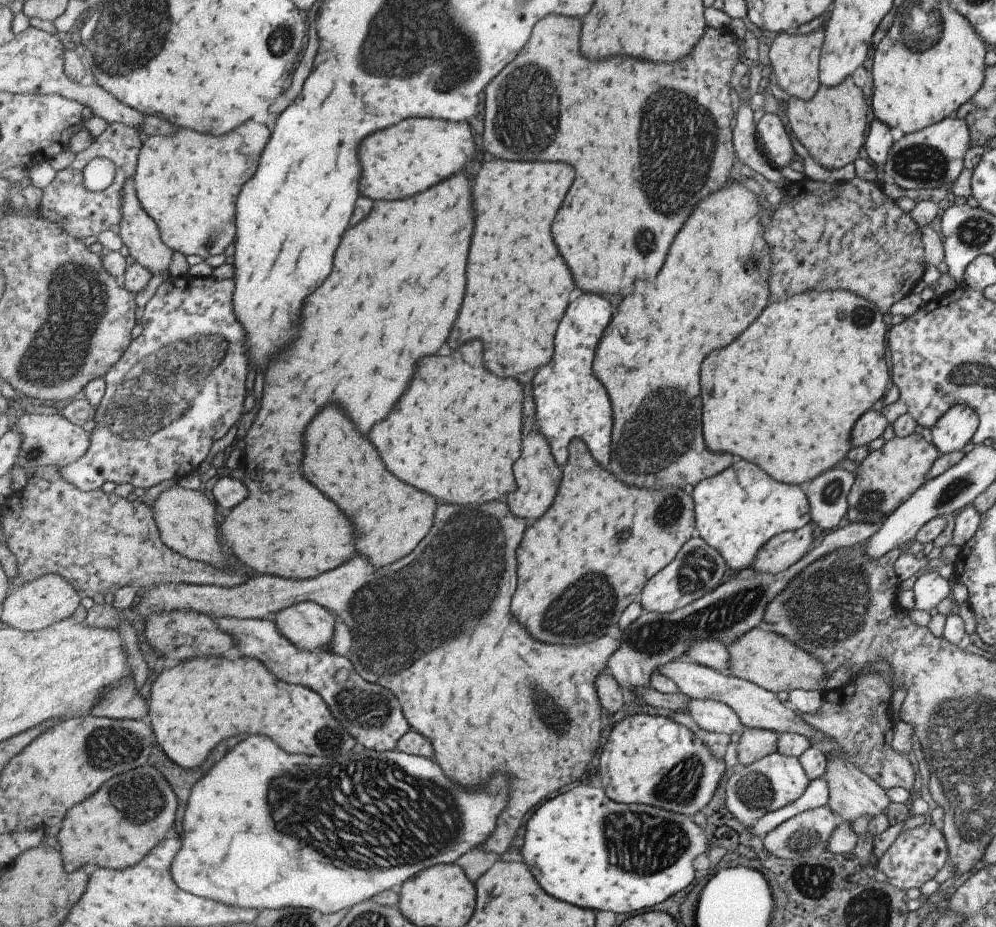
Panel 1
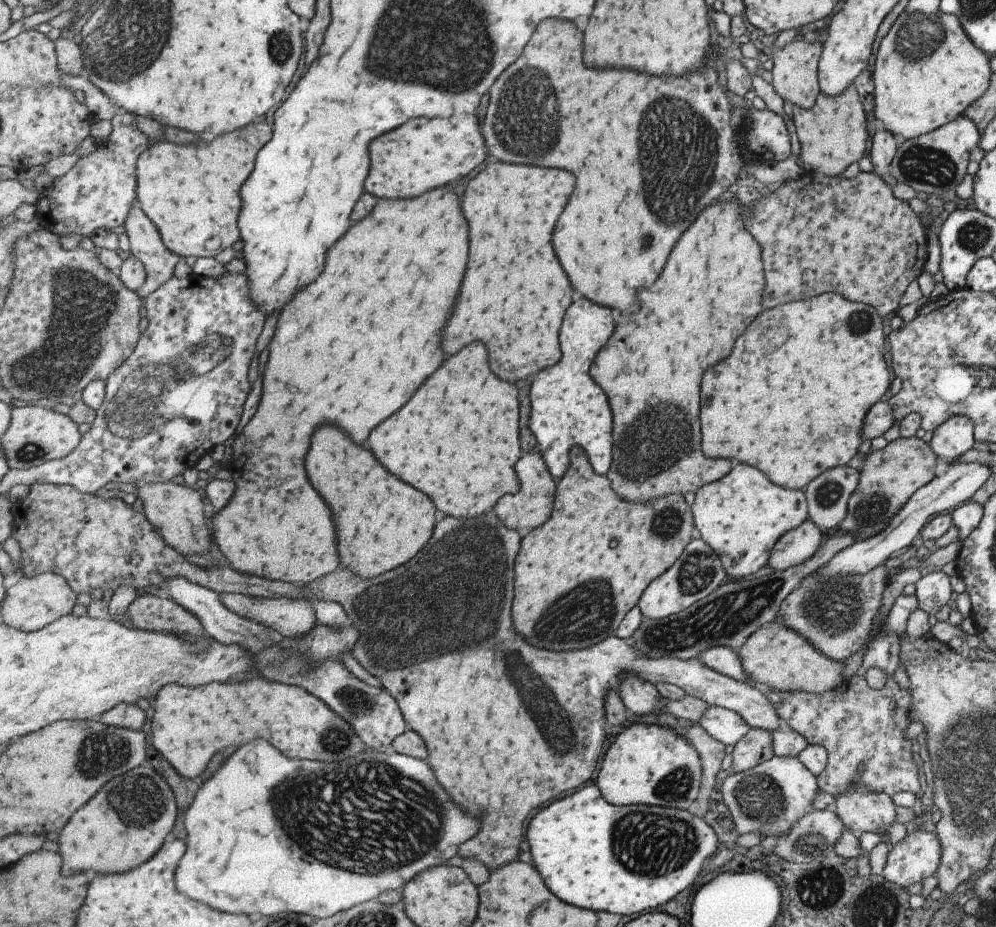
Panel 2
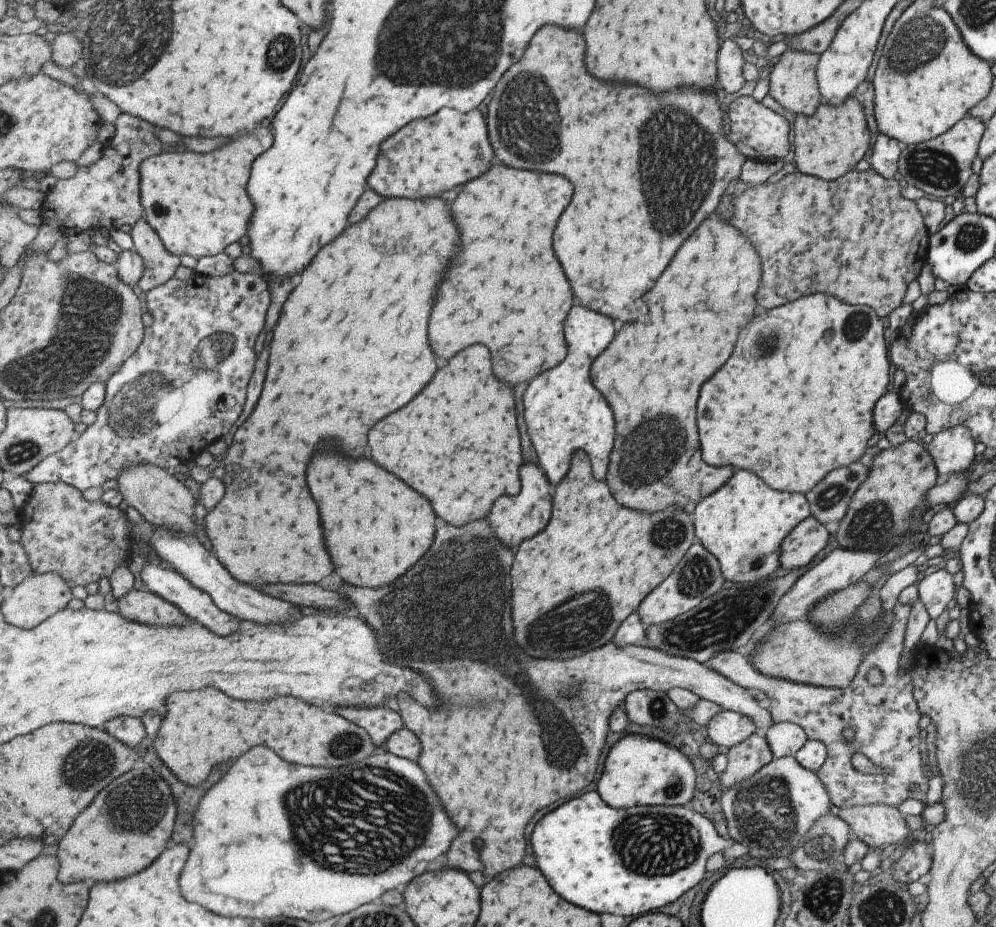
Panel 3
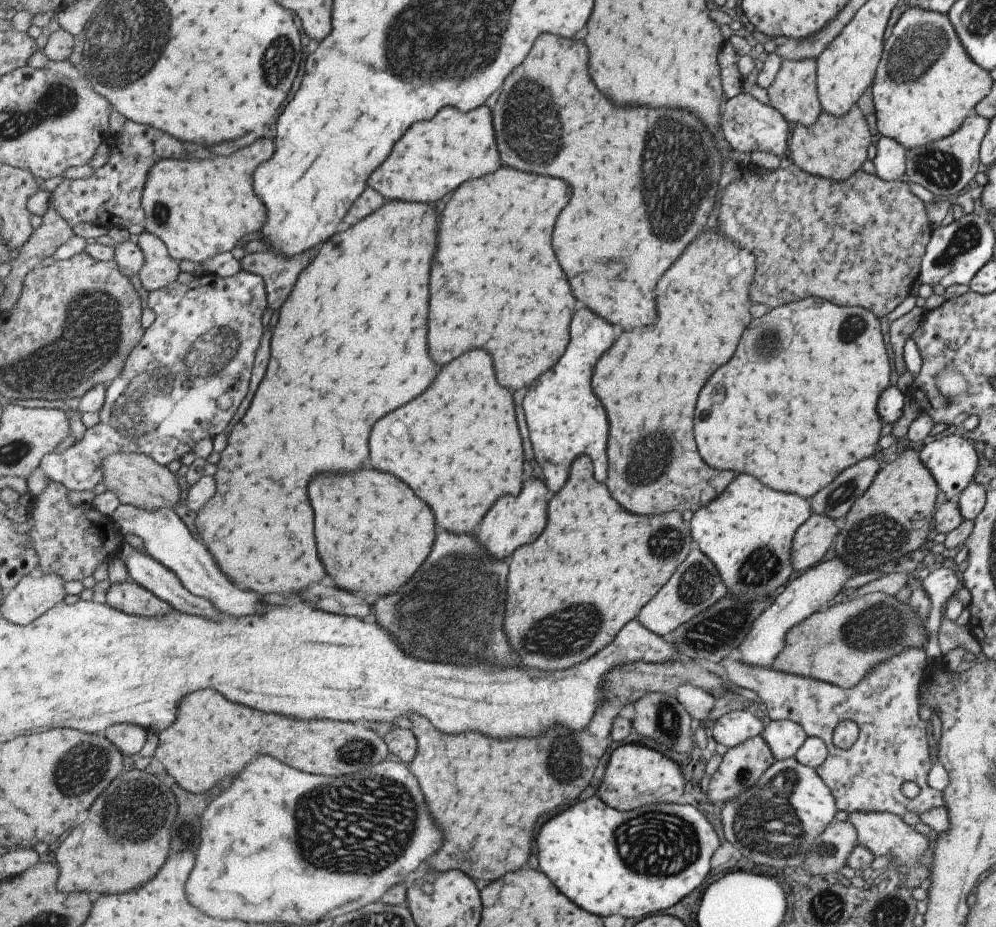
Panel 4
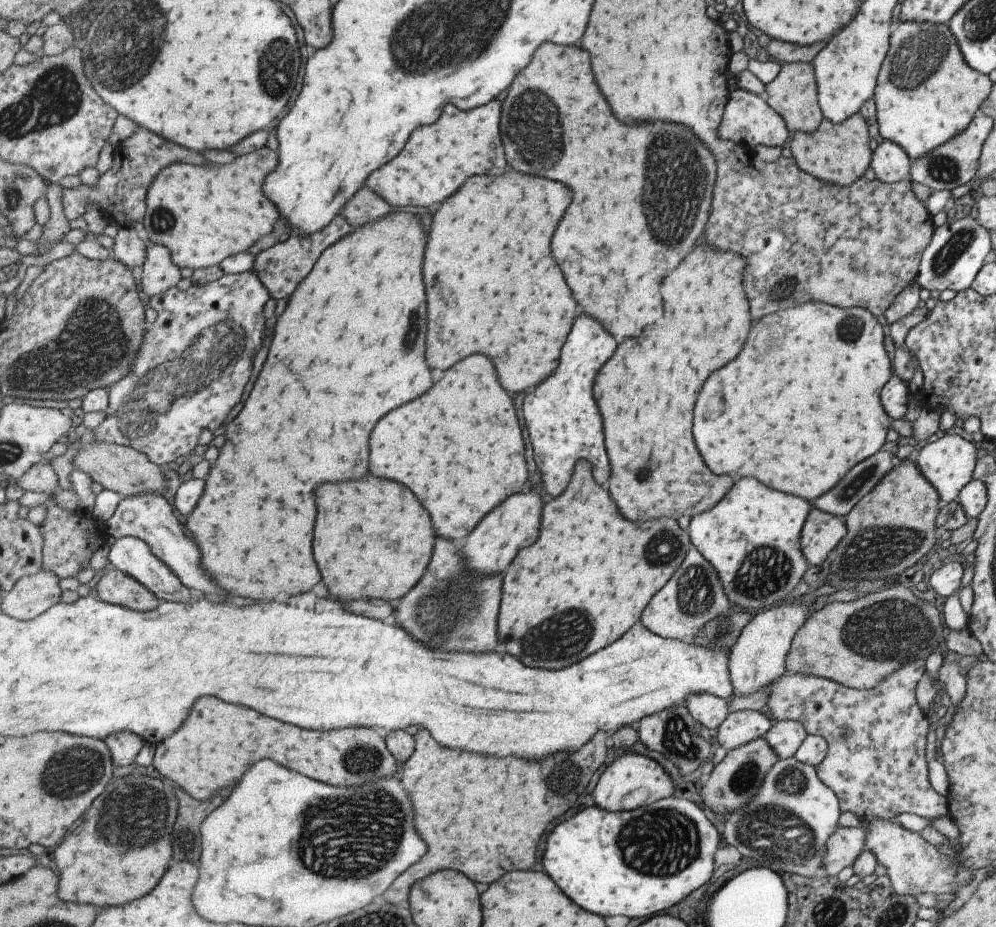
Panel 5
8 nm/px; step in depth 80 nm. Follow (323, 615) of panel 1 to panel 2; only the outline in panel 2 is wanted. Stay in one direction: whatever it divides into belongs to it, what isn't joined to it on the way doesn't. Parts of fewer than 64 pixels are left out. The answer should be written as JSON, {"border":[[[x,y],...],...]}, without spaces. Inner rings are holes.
{"border":[[[240,593],[219,594],[219,598],[223,602],[223,606],[227,606],[229,610],[236,612],[242,617],[255,620],[255,622],[263,622],[265,626],[272,630],[279,630],[283,634],[282,638],[285,642],[291,642],[295,638],[307,636],[315,628],[315,624],[317,624],[317,616],[315,616],[313,604],[305,602],[305,600],[289,600],[287,598],[273,600]]]}

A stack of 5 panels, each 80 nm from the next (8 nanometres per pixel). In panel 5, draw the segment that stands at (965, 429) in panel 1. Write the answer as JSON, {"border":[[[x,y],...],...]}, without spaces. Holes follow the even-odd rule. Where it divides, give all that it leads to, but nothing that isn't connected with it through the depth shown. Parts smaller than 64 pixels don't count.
{"border":[[[955,431],[944,432],[934,442],[927,442],[916,451],[912,458],[925,480],[937,491],[942,504],[955,501],[959,490],[972,479],[972,472],[979,455],[975,443],[969,442]]]}

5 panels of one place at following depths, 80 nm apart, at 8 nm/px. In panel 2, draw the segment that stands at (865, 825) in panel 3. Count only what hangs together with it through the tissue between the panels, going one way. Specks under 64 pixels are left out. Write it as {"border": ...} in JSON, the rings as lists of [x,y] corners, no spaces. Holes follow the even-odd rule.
{"border":[[[853,784],[853,790],[837,794],[834,798],[834,814],[841,820],[844,829],[857,837],[864,832],[874,833],[880,829],[880,835],[894,824],[895,806],[892,800],[883,795],[865,790],[861,784]]]}

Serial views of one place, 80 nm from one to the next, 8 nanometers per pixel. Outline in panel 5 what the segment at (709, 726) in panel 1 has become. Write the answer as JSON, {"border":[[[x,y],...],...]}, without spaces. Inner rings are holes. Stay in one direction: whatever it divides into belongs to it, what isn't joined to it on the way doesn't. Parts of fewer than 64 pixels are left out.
{"border":[[[739,709],[727,714],[716,728],[715,739],[726,751],[762,737],[772,725],[766,711]]]}

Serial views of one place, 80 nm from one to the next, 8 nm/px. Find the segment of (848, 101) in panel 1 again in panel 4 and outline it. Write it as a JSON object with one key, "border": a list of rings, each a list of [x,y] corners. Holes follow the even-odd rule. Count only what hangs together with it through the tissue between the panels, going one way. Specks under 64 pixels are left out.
{"border":[[[853,104],[851,110],[839,118],[833,118],[821,111],[811,126],[795,126],[789,152],[796,166],[806,174],[843,182],[859,170],[867,158],[867,149],[871,145],[871,134],[861,110]]]}

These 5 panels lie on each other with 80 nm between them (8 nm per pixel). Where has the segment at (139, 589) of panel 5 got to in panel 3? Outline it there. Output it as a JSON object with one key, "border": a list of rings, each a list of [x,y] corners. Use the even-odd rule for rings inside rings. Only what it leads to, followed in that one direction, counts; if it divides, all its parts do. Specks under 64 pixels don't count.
{"border":[[[145,588],[131,589],[127,594],[117,598],[119,613],[132,622],[141,624],[157,624],[157,626],[183,626],[191,619],[181,612],[175,604]]]}

